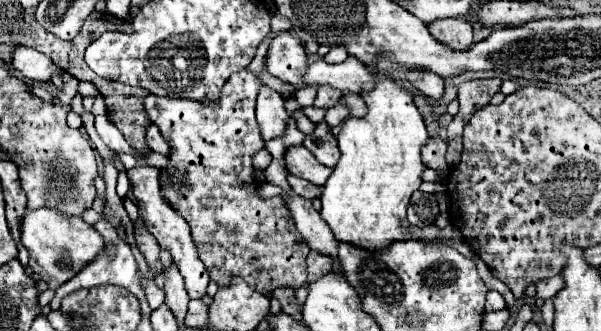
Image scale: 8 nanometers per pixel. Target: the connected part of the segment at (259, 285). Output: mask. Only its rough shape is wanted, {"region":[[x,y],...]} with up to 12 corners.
{"region":[[260,80],[150,94],[160,186],[218,284],[306,284],[304,242],[252,156]]}

